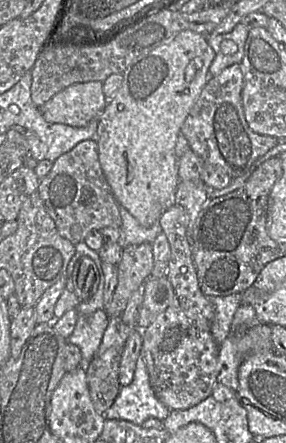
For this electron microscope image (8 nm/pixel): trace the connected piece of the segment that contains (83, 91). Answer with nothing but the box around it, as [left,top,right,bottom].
[40,82,107,127]

